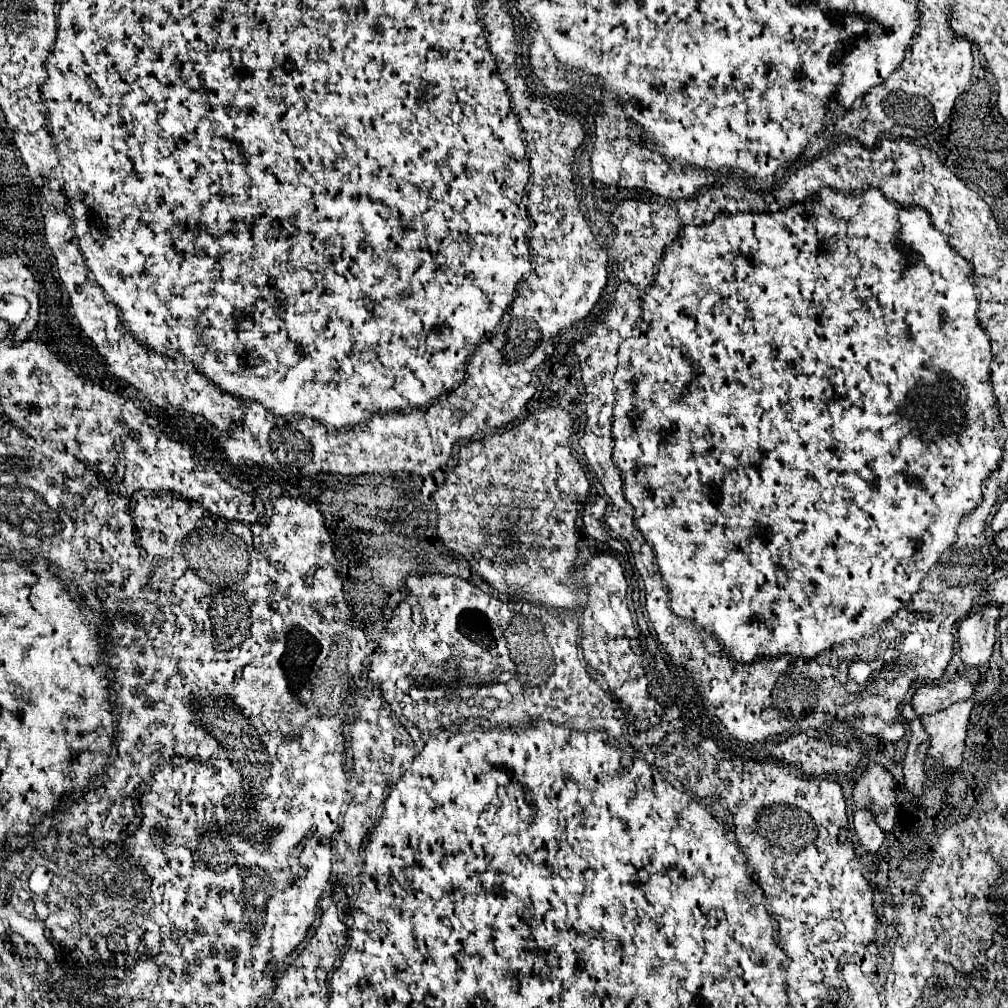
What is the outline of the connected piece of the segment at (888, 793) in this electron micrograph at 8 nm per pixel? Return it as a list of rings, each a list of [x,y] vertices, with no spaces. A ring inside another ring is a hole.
[[[880,764],[868,766],[864,776],[854,786],[854,806],[858,810],[870,810],[884,834],[890,834],[892,826],[896,824],[896,796],[896,780]]]

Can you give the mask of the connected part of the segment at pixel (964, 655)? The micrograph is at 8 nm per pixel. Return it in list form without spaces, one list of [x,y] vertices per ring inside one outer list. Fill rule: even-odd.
[[[984,606],[976,614],[960,622],[958,644],[960,644],[960,658],[964,666],[974,668],[990,660],[994,648],[996,622],[998,622],[996,606]]]

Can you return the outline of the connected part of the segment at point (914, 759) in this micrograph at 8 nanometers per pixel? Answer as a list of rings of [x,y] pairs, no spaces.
[[[910,704],[902,708],[902,718],[910,728],[910,742],[904,758],[904,786],[914,798],[918,798],[924,790],[924,780],[926,780],[924,760],[926,760],[928,736],[920,724],[920,718],[914,716],[914,710],[910,708]]]

